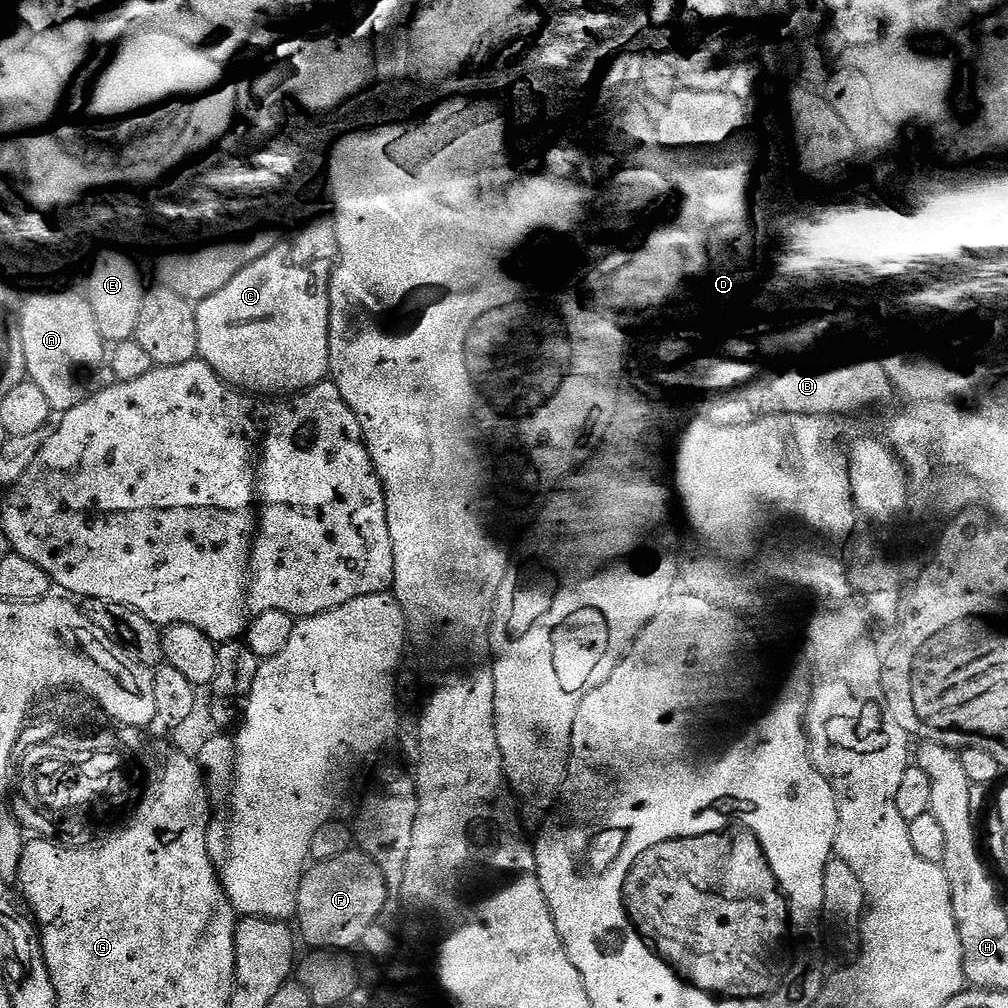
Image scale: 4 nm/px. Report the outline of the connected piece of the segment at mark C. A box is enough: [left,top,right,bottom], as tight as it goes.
[191,242,329,394]

